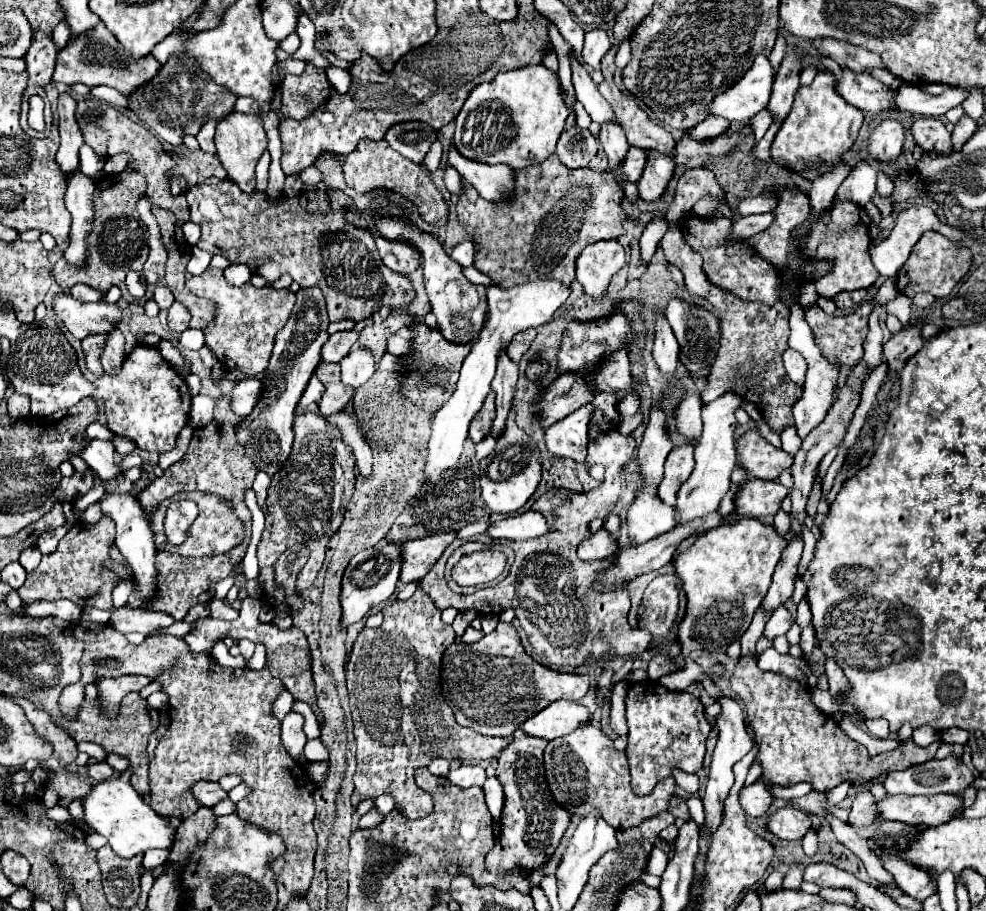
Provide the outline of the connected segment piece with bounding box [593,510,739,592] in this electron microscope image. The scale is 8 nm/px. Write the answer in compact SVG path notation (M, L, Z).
M715 510L715 514L707 514L707 518L695 518L695 522L687 522L687 526L675 526L671 528L667 534L661 534L659 538L653 538L651 542L645 542L643 546L637 546L637 548L627 548L627 550L619 550L617 552L617 564L609 570L605 570L603 574L599 574L599 582L593 586L597 592L603 592L603 590L613 590L615 586L619 584L629 584L631 580L635 580L639 574L643 572L649 572L649 570L655 570L655 568L661 568L665 566L667 562L671 562L677 546L689 538L689 536L695 536L695 534L701 534L701 532L709 532L721 524L727 524L731 520L737 520L739 516L735 512L727 514L727 516L721 516L719 510Z

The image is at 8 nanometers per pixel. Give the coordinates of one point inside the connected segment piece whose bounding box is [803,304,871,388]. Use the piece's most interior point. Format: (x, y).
(840, 338)

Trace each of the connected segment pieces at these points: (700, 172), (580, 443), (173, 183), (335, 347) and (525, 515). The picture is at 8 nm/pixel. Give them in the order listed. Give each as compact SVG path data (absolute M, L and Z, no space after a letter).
M692 168L687 169L678 180L677 194L675 194L675 200L669 206L667 222L673 224L683 214L691 212L693 204L705 194L715 196L719 200L719 208L711 218L733 218L733 210L729 208L725 192L719 186L719 182L715 180L715 174L707 168Z
M585 404L567 418L549 426L545 430L547 448L557 456L567 456L579 464L585 464L591 410L593 410L591 404Z
M171 174L169 176L169 188L171 188L171 194L183 194L187 188L189 188L189 184L187 184L187 178L185 176L179 176L179 174Z
M351 330L351 332L337 332L337 334L331 334L327 344L323 346L321 350L321 356L323 356L323 362L341 362L351 346L359 340L359 332Z
M535 510L505 516L503 520L493 522L491 528L487 530L487 534L491 534L493 538L505 538L505 540L531 540L549 532L551 528L547 526L545 516Z

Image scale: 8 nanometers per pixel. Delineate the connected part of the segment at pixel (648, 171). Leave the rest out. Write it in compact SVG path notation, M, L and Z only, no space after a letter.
M651 150L643 178L637 182L641 198L645 202L661 200L661 196L665 194L667 184L673 178L673 174L675 174L673 158L667 154L659 154L657 150Z

